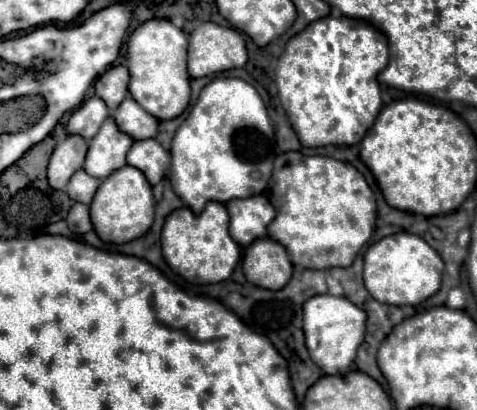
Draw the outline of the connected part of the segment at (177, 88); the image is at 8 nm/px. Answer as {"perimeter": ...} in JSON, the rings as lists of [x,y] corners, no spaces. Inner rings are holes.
{"perimeter":[[[166,18],[148,20],[140,24],[128,38],[130,96],[158,120],[170,120],[180,116],[190,102],[190,74],[186,70],[186,48],[186,34]]]}

